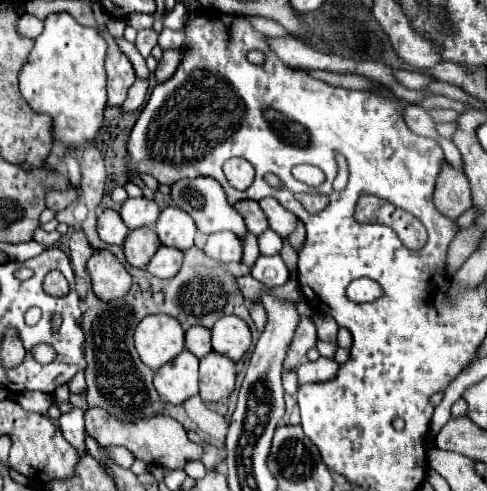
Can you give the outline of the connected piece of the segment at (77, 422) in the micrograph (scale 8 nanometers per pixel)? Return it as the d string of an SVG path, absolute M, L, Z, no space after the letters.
M72 409L70 413L64 413L60 417L60 431L64 433L64 439L80 453L88 453L86 451L86 431L84 431L84 411L82 409Z

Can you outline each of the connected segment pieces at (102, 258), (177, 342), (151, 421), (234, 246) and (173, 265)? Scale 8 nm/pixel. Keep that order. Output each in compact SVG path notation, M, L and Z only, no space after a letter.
M98 249L92 253L88 273L92 279L92 289L102 301L124 297L132 285L130 273L108 249Z
M148 315L138 323L134 341L140 359L156 371L184 351L184 329L170 315Z
M88 407L86 409L86 431L96 443L126 447L136 459L142 459L148 465L162 465L166 469L182 469L188 461L202 457L202 445L192 443L186 437L184 427L166 415L142 417L142 421L126 423L126 421L118 421L114 415L106 413L106 409L102 407Z
M230 231L212 233L204 245L204 251L222 263L240 263L242 261L242 241Z
M162 245L156 251L156 255L152 257L152 261L148 263L148 271L160 279L174 277L182 267L182 257L184 257L184 253L180 249Z

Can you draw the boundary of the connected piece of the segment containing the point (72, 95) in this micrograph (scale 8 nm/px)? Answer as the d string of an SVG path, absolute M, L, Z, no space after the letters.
M52 13L52 15L48 15L48 17L44 19L44 31L36 37L34 47L32 47L32 51L30 51L30 57L28 57L28 63L26 63L26 65L22 67L22 71L20 71L20 93L22 93L22 97L28 101L28 105L30 105L36 113L48 113L48 115L54 119L54 151L56 151L58 155L62 155L62 149L66 151L66 149L70 149L70 147L76 147L78 143L92 141L92 139L98 135L100 127L102 127L102 113L104 113L104 109L106 109L106 71L104 71L104 57L106 57L106 41L104 41L94 29L80 25L72 15L68 15L68 13Z

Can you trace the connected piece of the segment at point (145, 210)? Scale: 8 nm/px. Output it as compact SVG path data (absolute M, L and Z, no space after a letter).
M138 197L138 199L126 199L122 203L120 215L124 219L124 223L130 229L138 229L138 227L154 227L160 215L160 209L156 205L156 201L146 199L146 197Z

